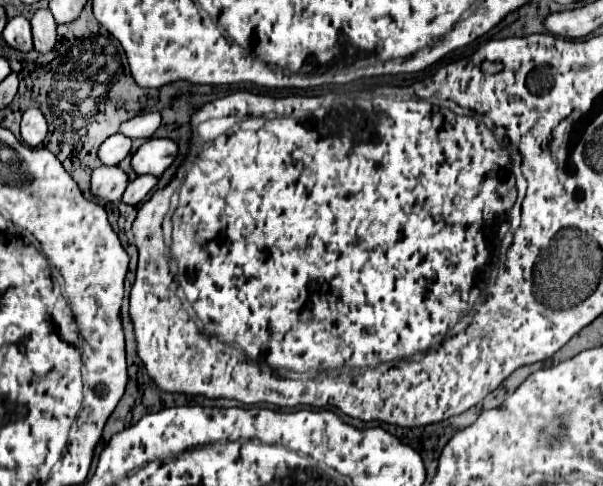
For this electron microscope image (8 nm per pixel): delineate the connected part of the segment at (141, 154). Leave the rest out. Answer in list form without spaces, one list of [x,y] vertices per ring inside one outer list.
[[[148,139],[132,155],[132,169],[136,175],[162,175],[176,157],[176,143],[170,139]]]

